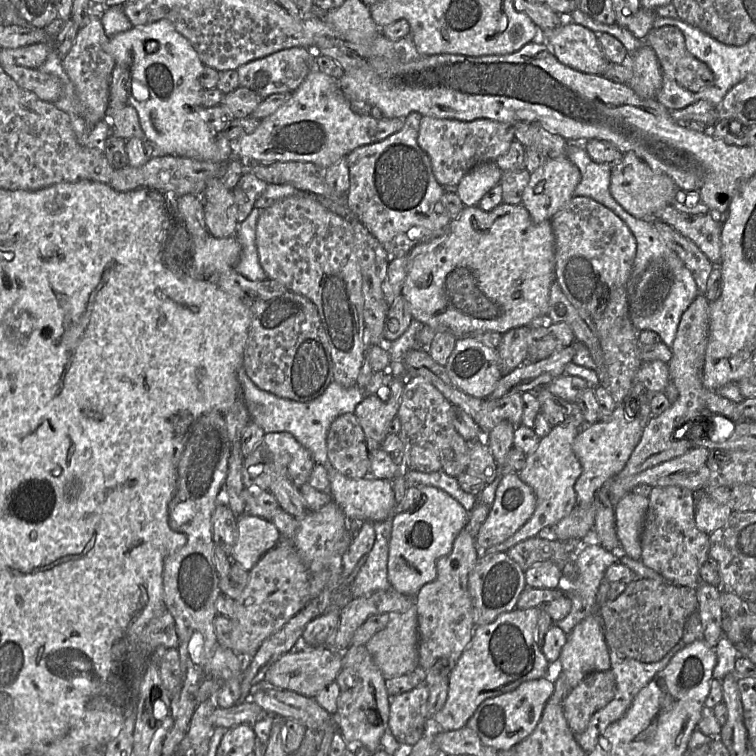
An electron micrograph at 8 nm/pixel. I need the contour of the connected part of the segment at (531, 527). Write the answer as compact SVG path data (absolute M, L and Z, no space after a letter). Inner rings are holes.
M552 426L550 433L541 438L536 450L527 455L525 466L518 472L520 479L529 485L536 497L536 507L530 519L504 542L487 549L478 549L478 560L495 553L506 552L519 542L538 537L544 528L551 528L567 517L577 505L575 482L582 473L582 466L573 451L573 443L579 433L575 426Z

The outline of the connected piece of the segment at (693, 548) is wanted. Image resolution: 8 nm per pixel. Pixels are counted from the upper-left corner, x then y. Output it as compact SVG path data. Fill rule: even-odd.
M679 486L652 487L641 537L640 561L670 583L679 586L697 587L699 569L709 556L709 534L700 531L695 524L696 493Z

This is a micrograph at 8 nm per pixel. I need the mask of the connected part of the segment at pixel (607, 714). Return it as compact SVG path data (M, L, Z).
M679 642L661 660L653 663L643 663L634 659L626 658L624 655L618 653L613 646L609 646L608 643L607 646L611 662L610 670L615 676L616 691L613 700L592 716L587 728L582 733L574 734L575 739L586 753L590 753L595 749L600 735L606 730L606 728L626 714L636 695L658 672L668 665L672 657L680 651L685 644Z

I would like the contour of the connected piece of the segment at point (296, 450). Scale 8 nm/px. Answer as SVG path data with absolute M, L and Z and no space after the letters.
M289 432L265 433L254 450L244 459L243 485L248 491L269 491L275 480L288 478L296 487L300 488L308 482L314 465L311 453Z

